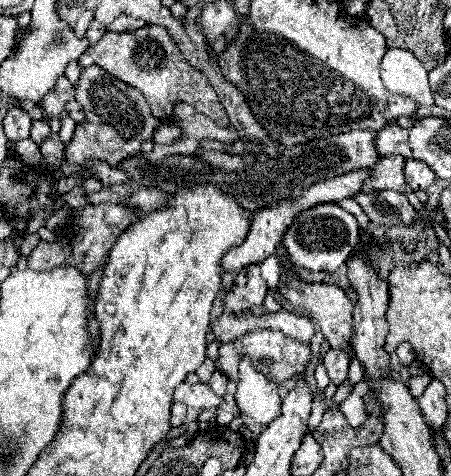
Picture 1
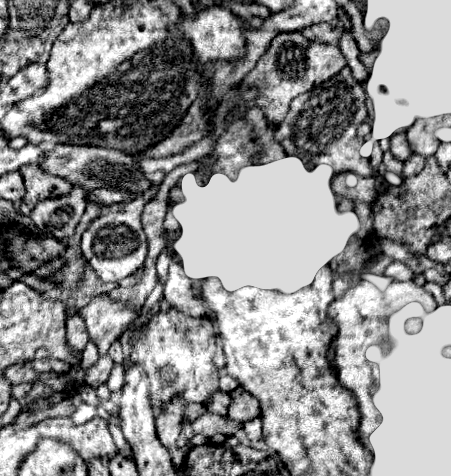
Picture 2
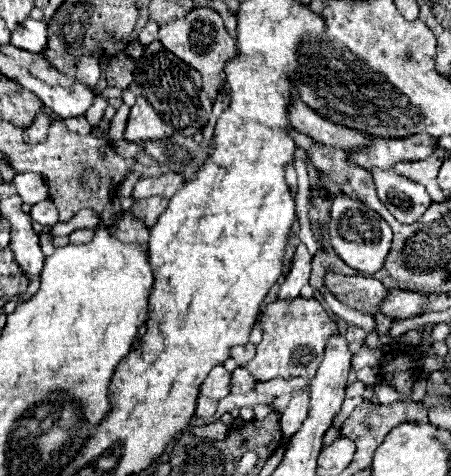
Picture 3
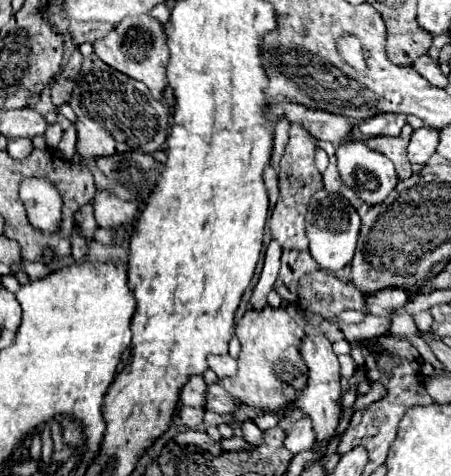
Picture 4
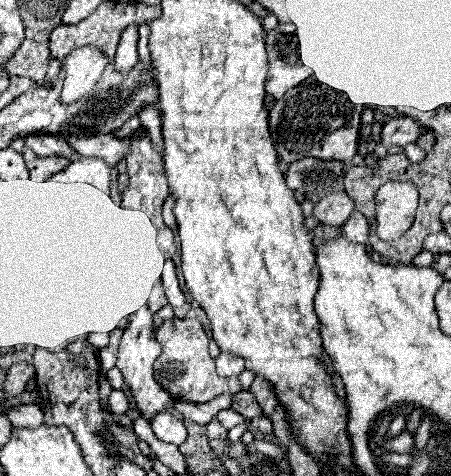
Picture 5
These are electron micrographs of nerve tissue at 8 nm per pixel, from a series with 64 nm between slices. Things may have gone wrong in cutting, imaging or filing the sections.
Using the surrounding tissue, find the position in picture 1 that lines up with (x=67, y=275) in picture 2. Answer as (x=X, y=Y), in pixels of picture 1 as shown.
(x=379, y=264)

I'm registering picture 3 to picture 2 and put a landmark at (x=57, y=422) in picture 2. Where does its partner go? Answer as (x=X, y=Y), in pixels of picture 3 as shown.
(x=406, y=413)

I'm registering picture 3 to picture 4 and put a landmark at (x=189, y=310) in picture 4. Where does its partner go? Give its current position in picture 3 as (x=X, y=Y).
(x=215, y=294)

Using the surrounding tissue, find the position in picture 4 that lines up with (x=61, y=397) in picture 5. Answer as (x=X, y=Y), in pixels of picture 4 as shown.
(x=402, y=373)

